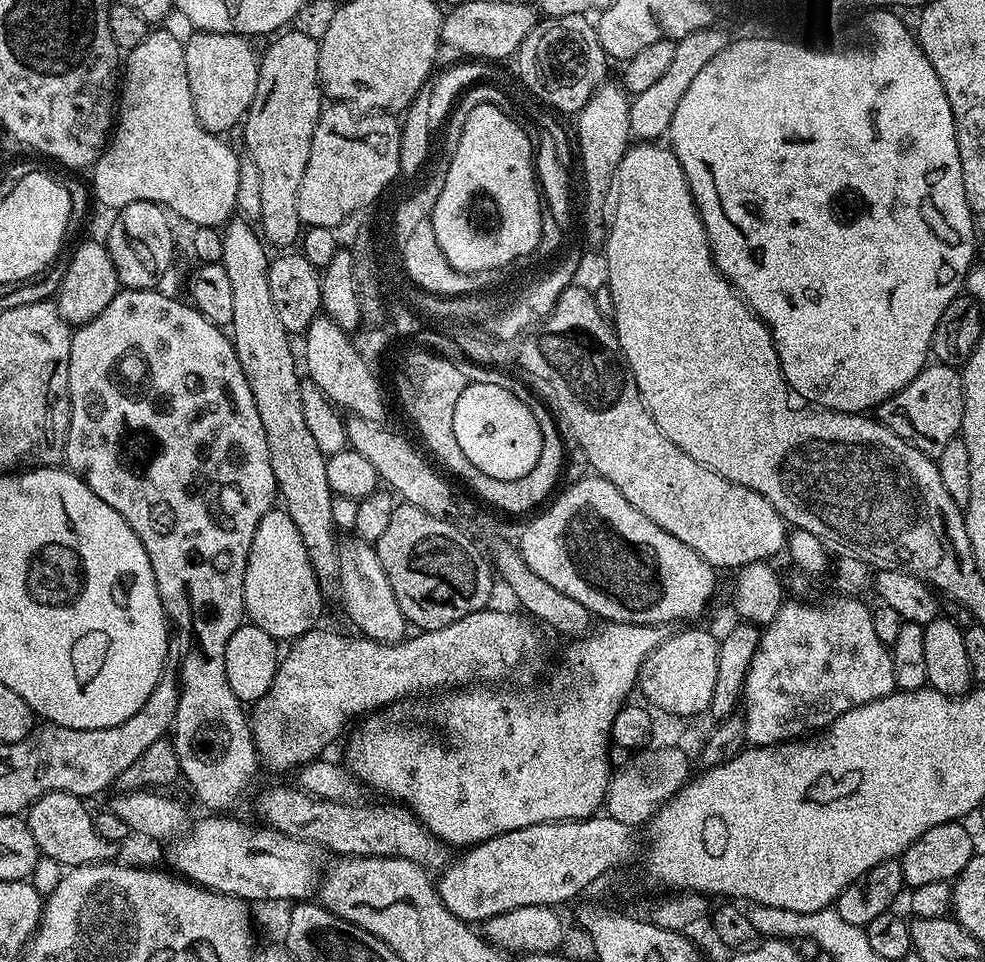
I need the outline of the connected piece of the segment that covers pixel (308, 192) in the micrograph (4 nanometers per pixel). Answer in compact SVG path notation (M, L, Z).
M328 102L321 107L320 121L318 126L314 126L314 138L310 142L310 162L306 162L306 174L302 174L302 186L298 186L298 218L301 225L339 229L339 224L351 212L374 203L387 190L388 183L397 179L396 126L395 115L357 114L353 105L347 102Z

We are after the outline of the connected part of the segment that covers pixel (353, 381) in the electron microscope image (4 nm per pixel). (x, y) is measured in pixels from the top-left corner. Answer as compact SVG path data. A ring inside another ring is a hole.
M323 314L312 320L308 331L303 333L304 356L302 352L302 364L308 367L307 379L313 380L326 394L328 401L337 409L345 413L361 416L367 420L383 421L384 417L384 392L376 381L376 372L369 361L356 353L357 346L354 340L347 337L342 329ZM345 408L345 409L344 409Z

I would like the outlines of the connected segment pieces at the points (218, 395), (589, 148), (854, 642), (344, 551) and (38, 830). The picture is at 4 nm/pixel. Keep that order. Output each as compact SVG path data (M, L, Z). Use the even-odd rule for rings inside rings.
M124 288L90 322L79 325L72 333L70 342L70 366L68 367L68 404L72 413L68 419L68 441L64 443L63 463L67 471L76 473L85 480L94 494L106 502L106 506L114 506L122 518L138 534L142 546L146 550L146 558L150 558L150 570L154 574L154 582L158 586L158 594L162 598L164 614L168 623L181 636L180 644L184 647L184 657L178 663L178 679L180 697L176 720L170 729L170 739L176 747L177 760L180 763L182 780L192 787L196 800L202 807L208 808L212 814L232 814L244 800L252 779L258 768L256 742L252 738L252 726L245 705L230 690L230 682L226 682L226 642L230 642L230 634L245 623L246 615L243 600L243 578L246 574L247 555L250 554L251 539L258 528L258 522L266 513L274 508L278 500L278 489L274 470L270 466L270 446L266 442L266 430L262 430L262 418L258 418L258 406L254 402L254 394L250 394L250 386L246 382L246 374L242 374L242 366L238 362L238 354L234 350L229 333L221 325L211 324L198 309L183 299L175 300L161 290L150 288Z
M605 82L594 90L594 94L575 113L576 120L576 144L580 147L580 164L584 167L584 184L588 187L588 232L597 242L603 241L606 236L606 208L604 203L609 203L610 193L614 188L616 172L620 169L622 158L627 154L630 147L630 96L619 83Z
M843 594L835 597L837 600L828 600L825 604L807 604L804 600L785 599L783 606L778 610L774 622L770 622L760 633L760 645L750 662L750 670L746 674L744 691L742 693L742 723L744 725L744 738L749 745L763 746L766 744L783 744L797 738L807 737L817 730L823 730L834 723L839 716L846 714L846 710L854 710L863 704L874 702L878 698L888 696L897 691L894 678L894 666L892 665L892 653L889 645L884 644L878 638L872 621L872 608L864 605L865 601Z
M359 538L341 539L338 550L338 566L340 567L339 599L344 599L344 612L353 624L355 631L365 640L377 640L383 644L399 644L405 639L406 621L398 606L398 598L394 598L394 590L390 590L390 578L386 578L386 570L382 570L382 562L378 562L375 547L369 541Z
M48 792L39 796L26 809L26 819L30 834L34 834L34 842L40 847L41 857L57 860L68 868L77 868L80 864L98 864L108 862L118 851L117 845L102 838L96 829L93 813L83 799L71 796L69 792Z

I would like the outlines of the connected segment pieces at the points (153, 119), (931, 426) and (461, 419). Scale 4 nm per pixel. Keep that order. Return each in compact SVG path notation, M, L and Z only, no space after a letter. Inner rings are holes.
M165 30L149 31L138 46L134 46L126 56L122 64L122 99L118 104L118 115L114 120L114 131L111 133L108 147L104 149L102 155L96 160L90 169L92 182L90 181L90 192L96 196L111 210L119 210L130 206L130 202L142 202L143 200L153 200L156 204L163 206L169 213L181 216L184 220L189 220L189 225L198 228L219 229L221 226L233 219L237 211L236 199L238 198L238 170L240 169L241 157L236 156L236 152L227 144L227 139L221 138L217 133L208 132L198 122L198 114L194 114L194 102L190 98L190 78L186 78L186 58L184 57L184 40L180 36L170 34Z
M929 362L898 394L874 409L875 419L886 425L894 434L910 441L918 450L930 457L942 454L946 442L961 435L964 417L964 378L955 367Z
M467 383L454 407L454 434L466 458L470 458L470 462L474 462L482 474L490 474L490 478L522 478L534 470L542 454L538 418L530 414L526 402L514 398L510 390L502 390L502 386Z

